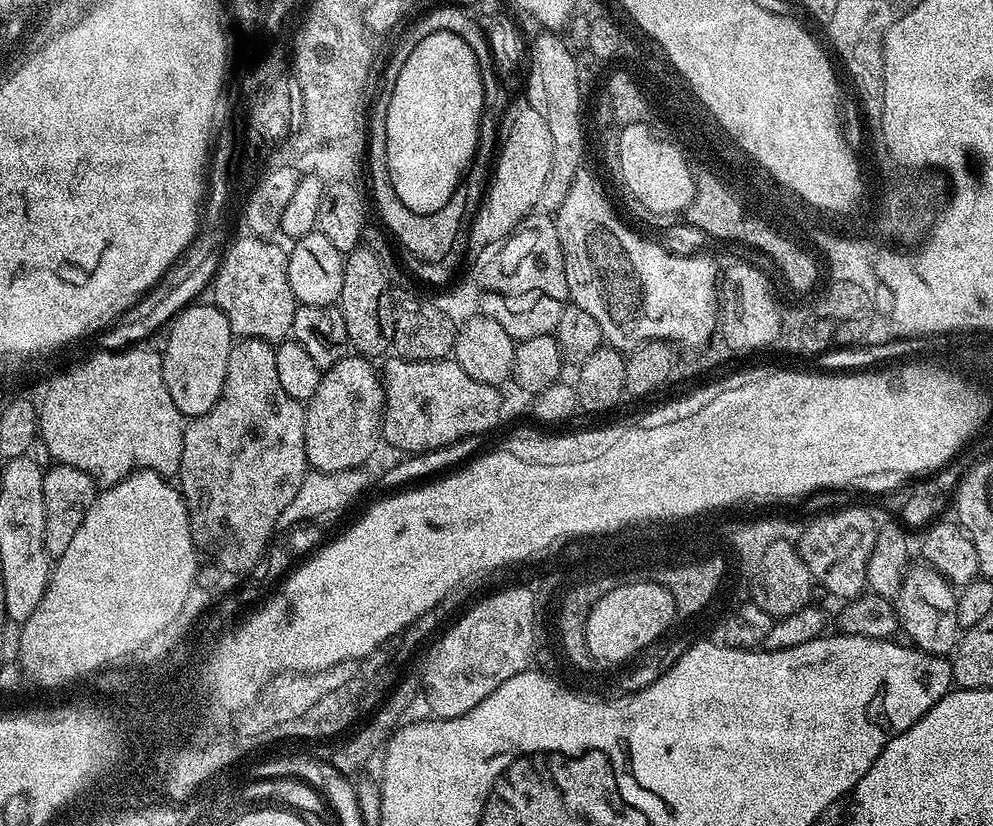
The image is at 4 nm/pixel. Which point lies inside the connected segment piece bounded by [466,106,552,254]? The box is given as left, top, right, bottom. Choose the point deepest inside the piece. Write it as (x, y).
(524, 156)

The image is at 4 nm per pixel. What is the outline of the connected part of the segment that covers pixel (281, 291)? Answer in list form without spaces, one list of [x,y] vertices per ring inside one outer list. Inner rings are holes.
[[[244,234],[241,240],[234,242],[232,240],[224,249],[224,256],[216,272],[220,278],[213,279],[217,283],[216,297],[218,300],[215,305],[222,310],[222,314],[226,314],[226,322],[230,322],[233,337],[279,342],[291,333],[298,301],[290,290],[288,252],[272,243],[276,242],[268,238]]]

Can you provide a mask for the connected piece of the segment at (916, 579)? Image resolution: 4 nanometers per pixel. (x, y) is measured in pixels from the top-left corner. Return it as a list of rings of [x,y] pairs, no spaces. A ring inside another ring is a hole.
[[[925,564],[913,565],[905,573],[905,582],[895,601],[901,631],[907,634],[909,638],[906,638],[921,652],[935,656],[953,653],[962,630],[957,616],[958,600],[955,587],[937,571]]]

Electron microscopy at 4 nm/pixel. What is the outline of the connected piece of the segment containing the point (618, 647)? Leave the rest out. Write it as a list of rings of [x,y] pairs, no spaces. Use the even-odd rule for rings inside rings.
[[[636,583],[611,588],[592,607],[586,622],[586,642],[588,654],[601,656],[606,662],[624,660],[635,652],[652,644],[667,629],[671,629],[675,618],[674,598],[663,584]]]

